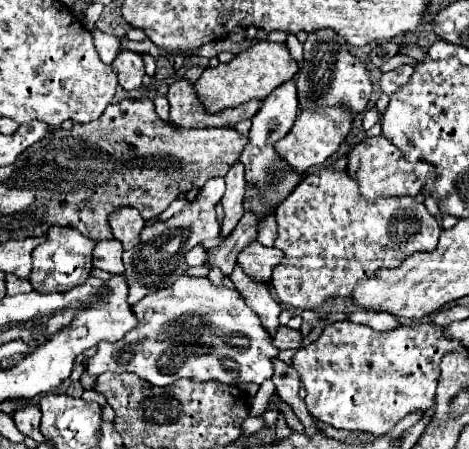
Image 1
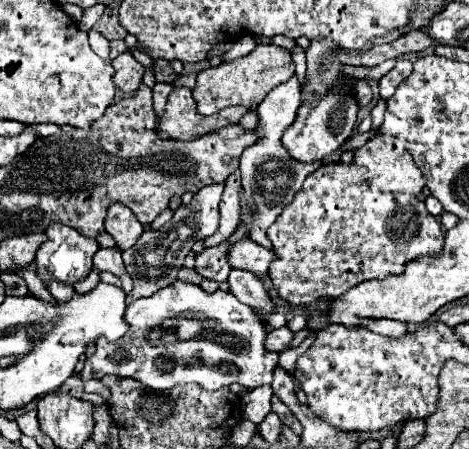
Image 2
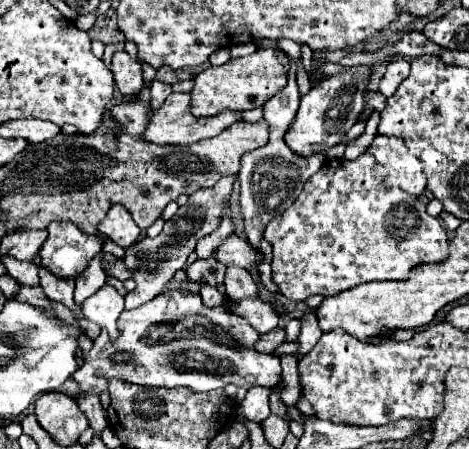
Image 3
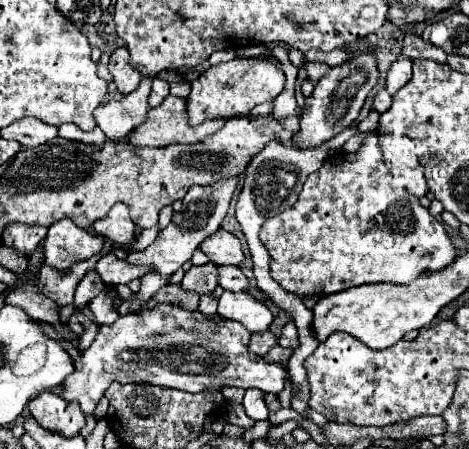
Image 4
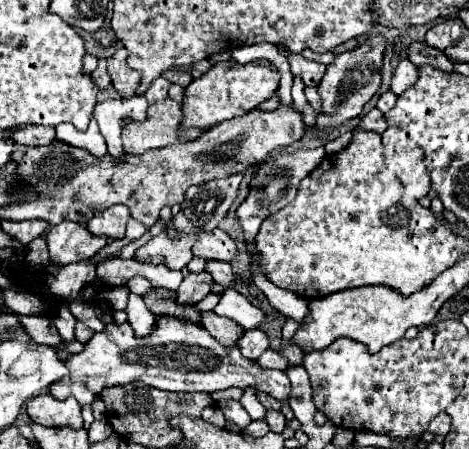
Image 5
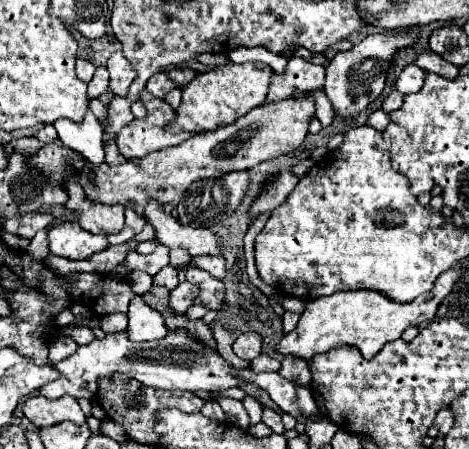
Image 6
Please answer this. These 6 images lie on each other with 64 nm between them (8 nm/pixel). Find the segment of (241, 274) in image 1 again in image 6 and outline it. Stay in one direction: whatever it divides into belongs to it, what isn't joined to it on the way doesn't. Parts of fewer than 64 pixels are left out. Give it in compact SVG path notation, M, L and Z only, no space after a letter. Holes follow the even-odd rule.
M194 256L186 266L180 266L178 270L190 268L190 266L198 266L202 270L210 272L212 276L218 276L218 280L222 280L226 274L226 262L222 256Z

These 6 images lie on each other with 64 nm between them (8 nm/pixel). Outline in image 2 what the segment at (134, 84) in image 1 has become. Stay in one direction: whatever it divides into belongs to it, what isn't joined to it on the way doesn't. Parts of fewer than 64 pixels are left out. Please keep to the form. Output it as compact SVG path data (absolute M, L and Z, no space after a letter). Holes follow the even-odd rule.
M122 52L118 58L112 60L114 66L114 82L124 94L134 94L142 84L144 68L134 60L130 52Z

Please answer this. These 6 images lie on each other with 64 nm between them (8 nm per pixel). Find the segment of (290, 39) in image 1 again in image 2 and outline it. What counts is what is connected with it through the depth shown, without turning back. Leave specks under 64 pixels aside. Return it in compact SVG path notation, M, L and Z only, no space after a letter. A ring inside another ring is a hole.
M296 44L291 56L295 65L295 75L297 76L301 86L303 86L306 82L305 74L307 69L305 50Z

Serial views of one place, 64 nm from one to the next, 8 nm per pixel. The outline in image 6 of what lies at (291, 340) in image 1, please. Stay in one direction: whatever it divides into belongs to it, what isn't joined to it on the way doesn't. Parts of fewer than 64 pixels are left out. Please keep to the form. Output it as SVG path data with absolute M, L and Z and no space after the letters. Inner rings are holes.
M256 332L240 334L240 336L234 340L232 350L234 350L236 356L240 356L240 358L244 358L244 360L250 362L250 360L254 360L254 358L260 354L260 350L262 350L262 338L260 338L260 334L256 334Z

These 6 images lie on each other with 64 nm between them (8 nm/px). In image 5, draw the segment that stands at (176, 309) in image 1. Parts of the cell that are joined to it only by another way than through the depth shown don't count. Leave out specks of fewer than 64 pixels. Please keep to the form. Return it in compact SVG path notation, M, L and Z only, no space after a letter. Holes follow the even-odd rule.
M158 316L154 334L146 338L136 338L128 322L120 326L106 324L104 332L94 334L80 354L74 354L66 360L66 368L70 374L62 380L56 380L50 386L50 394L56 400L74 396L80 406L92 404L100 396L102 388L110 384L128 384L134 380L170 392L216 392L238 386L262 390L282 404L290 398L290 380L286 372L264 370L254 360L244 360L236 346L226 350L210 336L206 328L172 316Z

